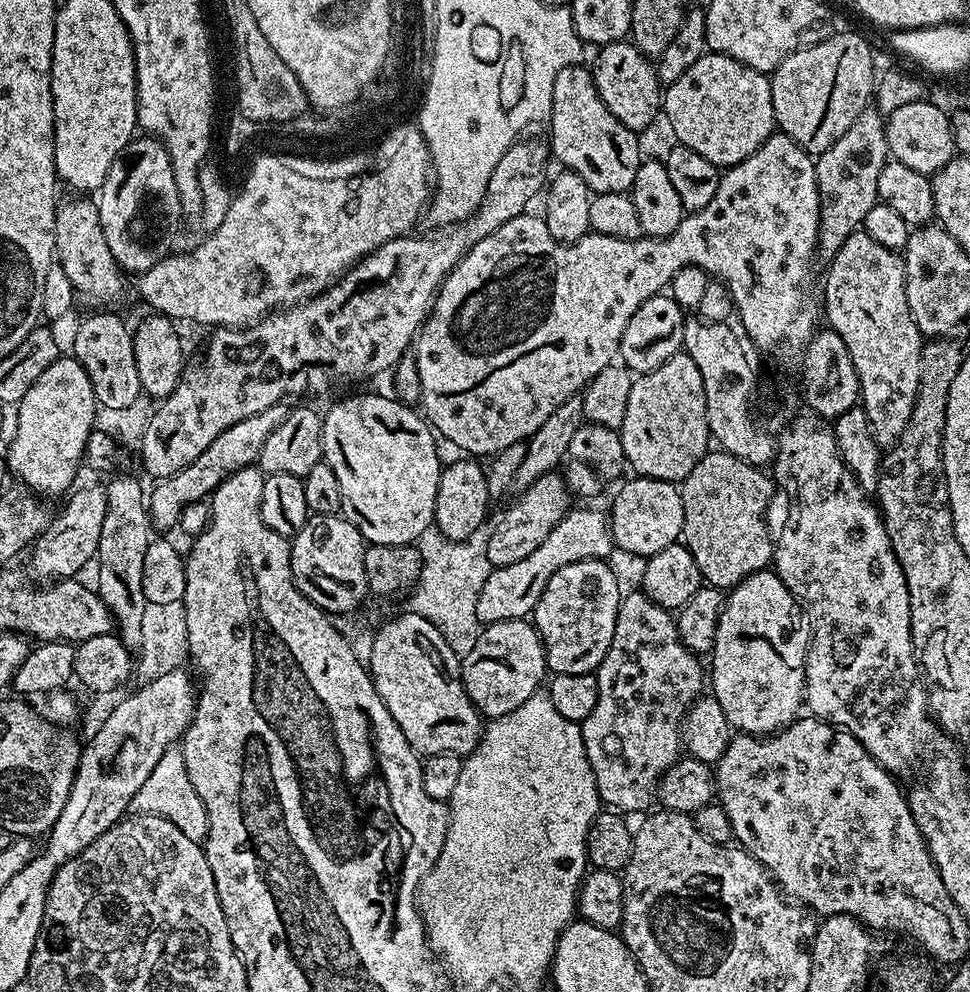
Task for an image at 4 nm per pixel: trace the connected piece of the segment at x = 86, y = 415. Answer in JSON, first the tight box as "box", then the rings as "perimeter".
{"box":[6,355,98,497],"perimeter":[[[61,355],[44,371],[42,378],[34,382],[34,386],[26,390],[26,398],[22,398],[15,409],[18,430],[6,448],[9,473],[15,479],[17,476],[23,487],[41,497],[67,493],[77,483],[76,471],[82,468],[87,439],[96,424],[96,412],[98,405],[86,370],[82,370],[71,355]]]}

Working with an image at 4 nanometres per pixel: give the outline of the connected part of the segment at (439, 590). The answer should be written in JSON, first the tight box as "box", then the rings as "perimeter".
{"box":[410,526,493,658],"perimeter":[[[433,526],[422,530],[418,547],[422,563],[420,579],[416,581],[410,592],[412,595],[411,611],[426,618],[426,622],[430,622],[430,626],[434,626],[434,630],[438,630],[438,634],[442,634],[442,638],[446,638],[446,646],[450,646],[450,650],[454,650],[454,654],[462,658],[466,654],[470,654],[474,642],[478,642],[482,631],[482,621],[478,618],[478,610],[476,609],[478,594],[482,594],[482,585],[486,582],[486,578],[490,578],[493,570],[488,557],[487,539],[483,535],[477,534],[465,540],[447,540]]]}

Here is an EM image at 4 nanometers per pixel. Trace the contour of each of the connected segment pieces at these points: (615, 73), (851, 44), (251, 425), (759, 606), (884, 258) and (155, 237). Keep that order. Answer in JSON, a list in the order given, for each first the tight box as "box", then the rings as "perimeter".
[{"box":[590,39,662,134],"perimeter":[[[627,39],[603,45],[597,52],[600,53],[596,56],[596,65],[591,65],[590,71],[602,102],[606,102],[606,110],[631,132],[643,134],[662,112],[662,85],[653,61]]]},{"box":[770,30,878,154],"perimeter":[[[836,30],[822,42],[809,48],[799,48],[794,54],[787,56],[775,72],[771,73],[770,79],[776,128],[798,142],[802,150],[809,154],[819,154],[834,146],[834,142],[838,142],[838,138],[842,138],[842,134],[850,130],[854,118],[858,118],[858,114],[869,107],[878,79],[878,68],[872,65],[871,46],[858,33]]]},{"box":[148,402,290,531],"perimeter":[[[281,402],[262,410],[253,416],[242,418],[234,426],[230,426],[190,466],[178,470],[178,474],[163,477],[159,484],[148,496],[149,519],[155,531],[175,529],[179,525],[180,515],[186,506],[211,497],[218,485],[228,476],[232,476],[238,470],[255,465],[260,459],[260,451],[264,445],[264,439],[279,426],[289,414],[290,408],[287,403]]]},{"box":[710,570,810,736],"perimeter":[[[772,570],[750,574],[725,595],[724,609],[718,618],[718,634],[714,634],[714,646],[710,653],[710,692],[737,733],[770,736],[781,728],[787,728],[801,715],[806,700],[804,662],[810,647],[810,636],[807,631],[788,632],[792,628],[792,615],[796,608],[796,597]]]},{"box":[822,230,922,450],"perimeter":[[[857,230],[842,242],[842,250],[827,265],[828,277],[824,280],[824,300],[822,296],[822,312],[828,315],[827,327],[846,342],[846,350],[850,350],[850,358],[854,362],[854,370],[860,383],[860,399],[872,436],[881,449],[887,450],[896,443],[896,439],[906,430],[910,422],[910,414],[914,414],[914,402],[918,398],[918,382],[920,381],[920,349],[922,337],[914,318],[910,314],[910,306],[906,302],[906,278],[904,277],[904,257],[899,251],[882,246],[882,242],[874,242],[870,234]]]},{"box":[98,134,182,274],"perimeter":[[[140,134],[125,146],[119,161],[110,166],[106,182],[102,182],[98,203],[102,230],[106,234],[106,246],[110,246],[110,254],[125,273],[139,274],[150,270],[150,266],[154,266],[173,251],[172,239],[180,228],[180,220],[182,221],[178,185],[174,180],[174,170],[170,166],[170,154],[156,137]]]}]

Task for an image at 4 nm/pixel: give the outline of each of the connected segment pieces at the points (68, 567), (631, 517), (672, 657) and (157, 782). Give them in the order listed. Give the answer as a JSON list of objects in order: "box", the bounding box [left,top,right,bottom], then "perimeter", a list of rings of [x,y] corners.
[{"box":[31,483,107,582],"perimeter":[[[103,483],[89,488],[77,487],[67,497],[64,509],[53,515],[44,531],[31,545],[32,568],[41,576],[41,581],[55,582],[65,578],[76,578],[88,563],[97,559],[98,542],[102,538],[102,521],[106,519],[107,487]]]},{"box":[612,476,684,558],"perimeter":[[[636,476],[631,479],[625,479],[619,485],[621,488],[612,500],[612,542],[619,551],[621,548],[632,556],[647,558],[658,554],[658,550],[666,550],[666,546],[681,539],[684,530],[682,498],[679,487],[671,480],[655,480],[649,476]]]},{"box":[580,590,706,813],"perimeter":[[[635,590],[621,599],[618,618],[614,622],[614,638],[610,650],[602,658],[594,675],[598,682],[598,702],[592,713],[580,724],[586,746],[586,758],[600,791],[601,801],[609,809],[621,813],[651,809],[660,780],[682,756],[684,716],[700,699],[706,688],[706,668],[701,657],[691,652],[680,640],[673,613],[658,606],[643,591]]]},{"box":[131,743,210,845],"perimeter":[[[179,743],[171,744],[166,754],[158,758],[158,766],[154,766],[150,778],[146,778],[142,790],[134,794],[131,811],[137,816],[165,816],[186,834],[186,838],[190,838],[190,842],[203,845],[210,830],[210,818],[202,798],[198,798],[198,790],[194,790],[194,782],[190,782],[190,774],[186,774],[184,749]]]}]

